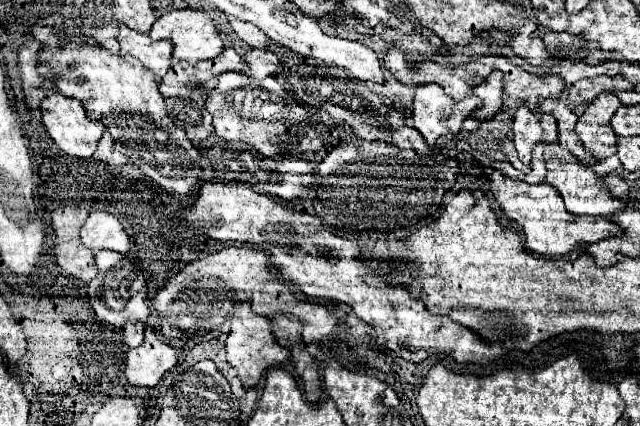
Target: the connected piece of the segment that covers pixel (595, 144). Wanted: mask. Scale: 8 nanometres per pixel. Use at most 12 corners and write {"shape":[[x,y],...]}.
{"shape":[[599,93],[579,117],[575,133],[595,159],[615,153],[611,115],[621,107]]}

